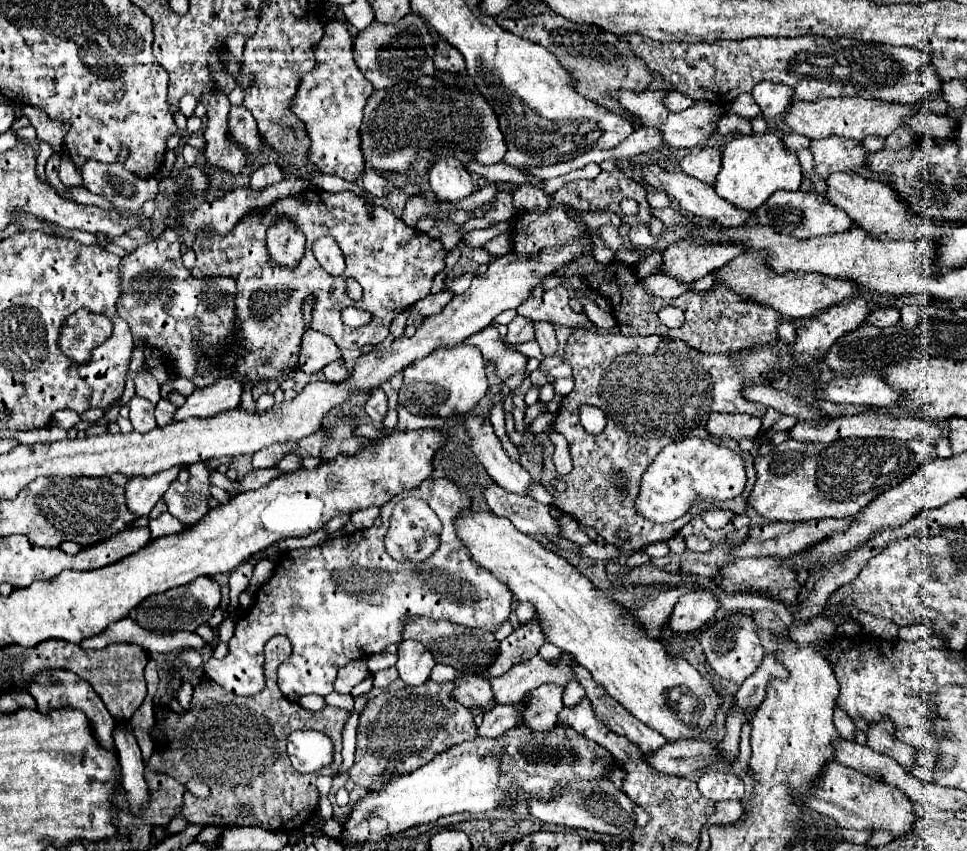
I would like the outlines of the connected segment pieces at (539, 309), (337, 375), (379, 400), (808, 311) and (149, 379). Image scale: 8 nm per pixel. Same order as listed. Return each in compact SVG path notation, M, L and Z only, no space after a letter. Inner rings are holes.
M557 286L547 290L541 298L531 297L521 303L517 314L531 320L547 320L551 324L567 324L569 328L583 328L589 326L589 318L583 312L573 312L567 304L567 288Z
M337 360L337 362L331 362L329 366L325 366L325 368L323 368L323 374L325 374L325 378L327 378L329 382L333 382L333 384L341 384L341 382L345 382L345 380L349 378L343 360Z
M383 390L371 392L369 400L365 404L365 410L367 410L367 414L371 416L373 422L381 424L383 418L385 418L385 414L387 414L387 396L385 396L385 392Z
M743 252L741 256L729 260L729 264L723 264L715 272L715 284L737 292L737 296L745 300L769 306L781 316L791 320L809 318L817 312L823 312L831 304L839 304L841 300L851 298L853 294L859 292L859 288L855 288L855 284L849 280L829 278L815 272L787 272L783 276L777 276L775 272L765 268L765 256L761 256L761 252L753 252L753 254Z
M143 366L139 368L137 376L135 376L135 392L147 400L151 400L153 404L161 398L161 390L159 390L159 384L157 380L149 374L149 366Z

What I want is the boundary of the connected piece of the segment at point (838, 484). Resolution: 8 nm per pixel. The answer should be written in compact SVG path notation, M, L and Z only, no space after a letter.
M789 438L773 452L755 460L757 482L747 500L749 506L771 522L855 516L873 498L901 484L907 476L921 468L929 454L931 446L921 440L853 438L821 444Z

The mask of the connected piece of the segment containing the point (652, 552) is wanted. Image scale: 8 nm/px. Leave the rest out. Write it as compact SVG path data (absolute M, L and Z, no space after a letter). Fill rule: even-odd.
M659 541L649 544L649 548L645 548L645 552L647 552L651 558L659 558L668 555L670 548L667 546L666 541Z

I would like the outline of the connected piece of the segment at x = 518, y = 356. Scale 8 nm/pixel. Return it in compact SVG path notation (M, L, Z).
M489 326L473 336L469 336L465 340L465 344L471 344L471 346L477 346L483 354L483 358L487 362L493 362L497 364L497 376L505 382L511 374L517 374L517 372L525 372L525 364L527 364L527 356L523 356L521 352L515 352L511 350L499 336L497 328L495 326Z

